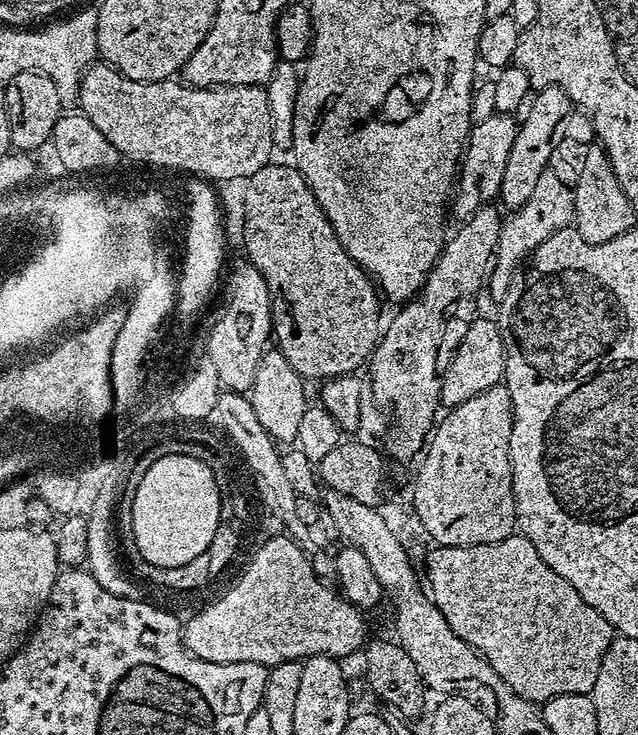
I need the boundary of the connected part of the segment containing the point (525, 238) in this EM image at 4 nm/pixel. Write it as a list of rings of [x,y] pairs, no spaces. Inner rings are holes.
[[[551,170],[544,172],[542,178],[538,178],[534,194],[530,194],[530,202],[515,209],[509,215],[512,217],[504,220],[504,228],[500,232],[500,243],[497,244],[494,253],[494,267],[490,272],[490,288],[492,284],[492,292],[496,298],[503,297],[504,291],[512,285],[518,269],[531,256],[532,251],[550,234],[565,227],[573,219],[575,210],[576,198],[570,185],[560,180],[558,174]]]

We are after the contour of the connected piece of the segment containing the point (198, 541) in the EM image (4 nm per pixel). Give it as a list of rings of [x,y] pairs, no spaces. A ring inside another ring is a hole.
[[[174,450],[169,456],[160,456],[144,473],[139,474],[138,479],[134,484],[134,491],[131,493],[134,498],[133,504],[133,535],[135,536],[138,544],[138,550],[141,551],[142,558],[146,562],[160,567],[178,567],[186,562],[190,562],[192,558],[198,557],[210,545],[211,539],[215,536],[215,531],[218,530],[220,524],[220,490],[216,484],[215,475],[211,470],[211,466],[206,460],[201,460],[196,456],[190,456],[184,451]]]

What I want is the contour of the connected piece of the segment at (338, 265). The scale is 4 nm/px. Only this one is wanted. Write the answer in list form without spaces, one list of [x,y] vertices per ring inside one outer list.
[[[276,163],[263,164],[256,173],[247,177],[242,184],[242,187],[244,187],[244,244],[248,247],[249,254],[247,257],[266,278],[266,286],[270,290],[275,347],[290,362],[290,366],[294,366],[294,370],[298,375],[304,377],[305,381],[320,380],[319,382],[327,382],[335,376],[346,376],[355,373],[360,370],[356,368],[362,367],[363,364],[365,367],[369,363],[370,357],[376,351],[376,346],[379,344],[382,335],[382,320],[380,324],[380,300],[382,301],[382,296],[374,283],[373,277],[369,276],[360,267],[355,257],[345,248],[345,244],[334,230],[331,221],[328,220],[328,215],[324,213],[324,208],[316,197],[314,190],[308,185],[299,168],[291,163],[288,163],[289,165]]]

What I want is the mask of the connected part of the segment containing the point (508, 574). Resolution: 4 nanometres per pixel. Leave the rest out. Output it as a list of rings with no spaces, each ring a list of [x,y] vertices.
[[[513,534],[489,544],[436,546],[433,549],[428,556],[428,576],[426,572],[426,588],[433,602],[438,606],[438,610],[442,610],[446,622],[450,622],[450,630],[454,630],[454,634],[458,634],[458,638],[462,638],[467,644],[477,648],[490,662],[490,666],[494,666],[494,670],[498,670],[500,677],[514,691],[522,694],[522,698],[532,701],[537,706],[543,705],[545,700],[554,698],[558,694],[591,693],[594,682],[598,682],[598,666],[602,666],[602,658],[612,645],[614,629],[612,625],[608,624],[606,618],[602,618],[602,614],[598,614],[598,610],[594,610],[594,606],[590,606],[584,601],[582,594],[578,594],[578,590],[574,590],[574,586],[570,586],[570,582],[566,582],[566,578],[562,578],[554,570],[550,570],[550,566],[546,566],[546,562],[542,562],[542,554],[538,554],[538,550],[534,548],[534,542],[530,542],[523,534]]]

